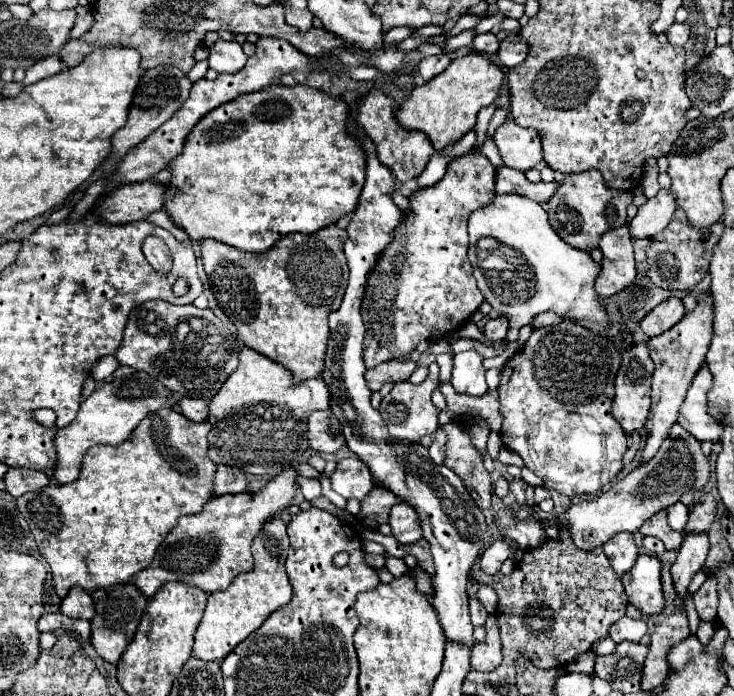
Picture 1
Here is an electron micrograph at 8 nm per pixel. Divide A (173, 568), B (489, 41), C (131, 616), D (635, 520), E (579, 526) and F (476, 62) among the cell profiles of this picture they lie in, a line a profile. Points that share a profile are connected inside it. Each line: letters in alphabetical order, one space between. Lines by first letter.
A
B
C
D E
F

